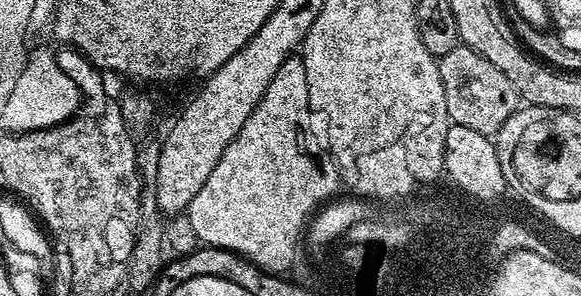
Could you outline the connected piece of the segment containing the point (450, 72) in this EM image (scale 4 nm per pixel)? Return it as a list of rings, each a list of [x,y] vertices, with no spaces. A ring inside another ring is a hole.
[[[458,45],[451,53],[440,56],[437,68],[443,81],[443,93],[447,97],[447,113],[451,124],[464,125],[466,129],[475,129],[475,133],[496,136],[497,130],[519,110],[517,90],[487,61],[487,57],[479,57],[475,49]]]

